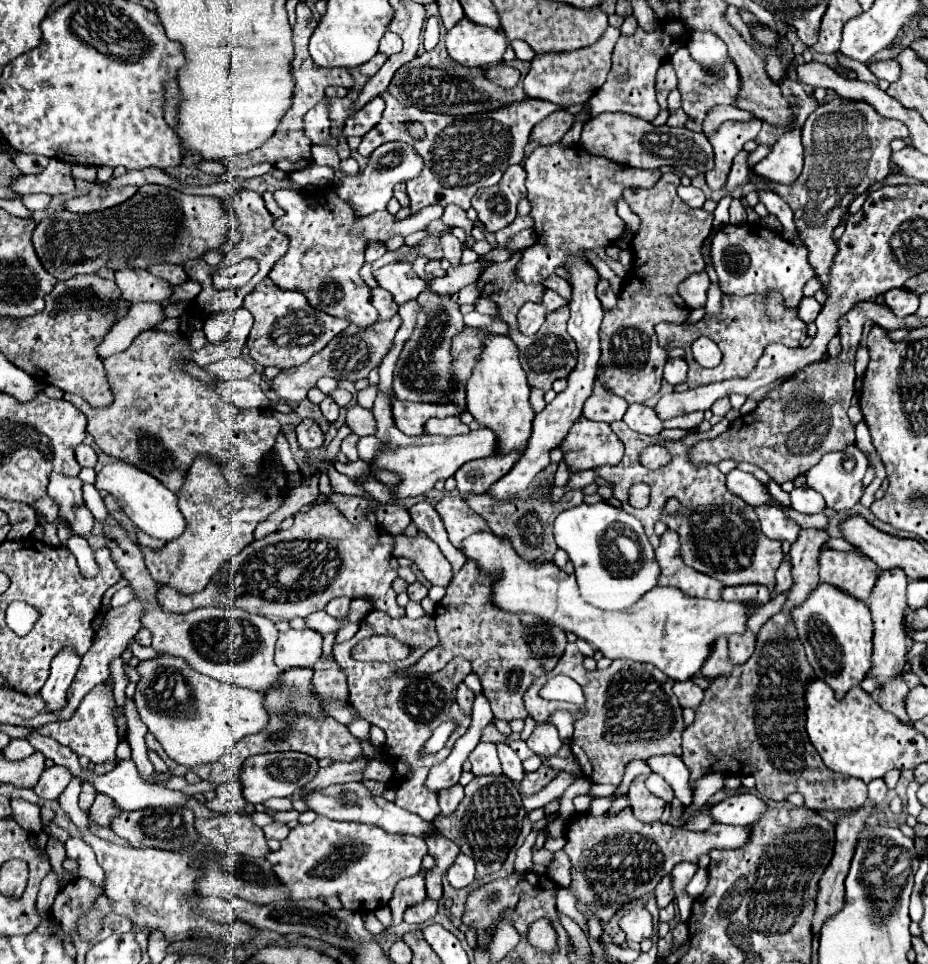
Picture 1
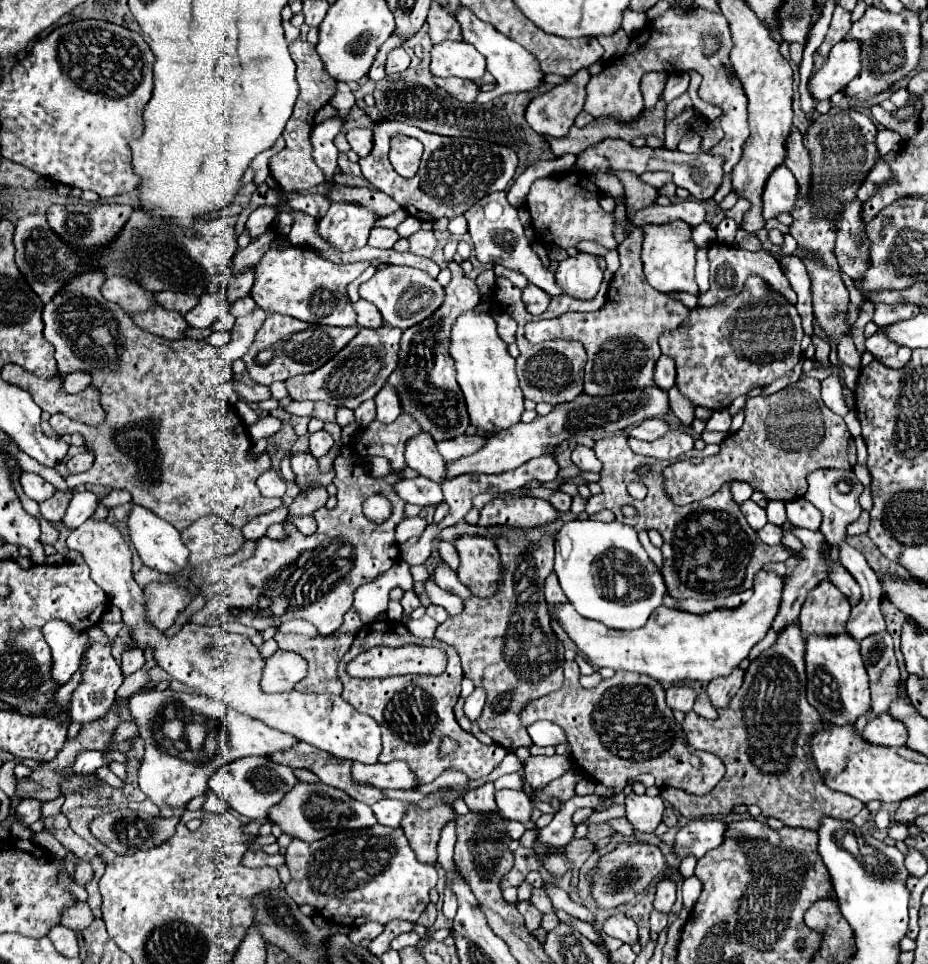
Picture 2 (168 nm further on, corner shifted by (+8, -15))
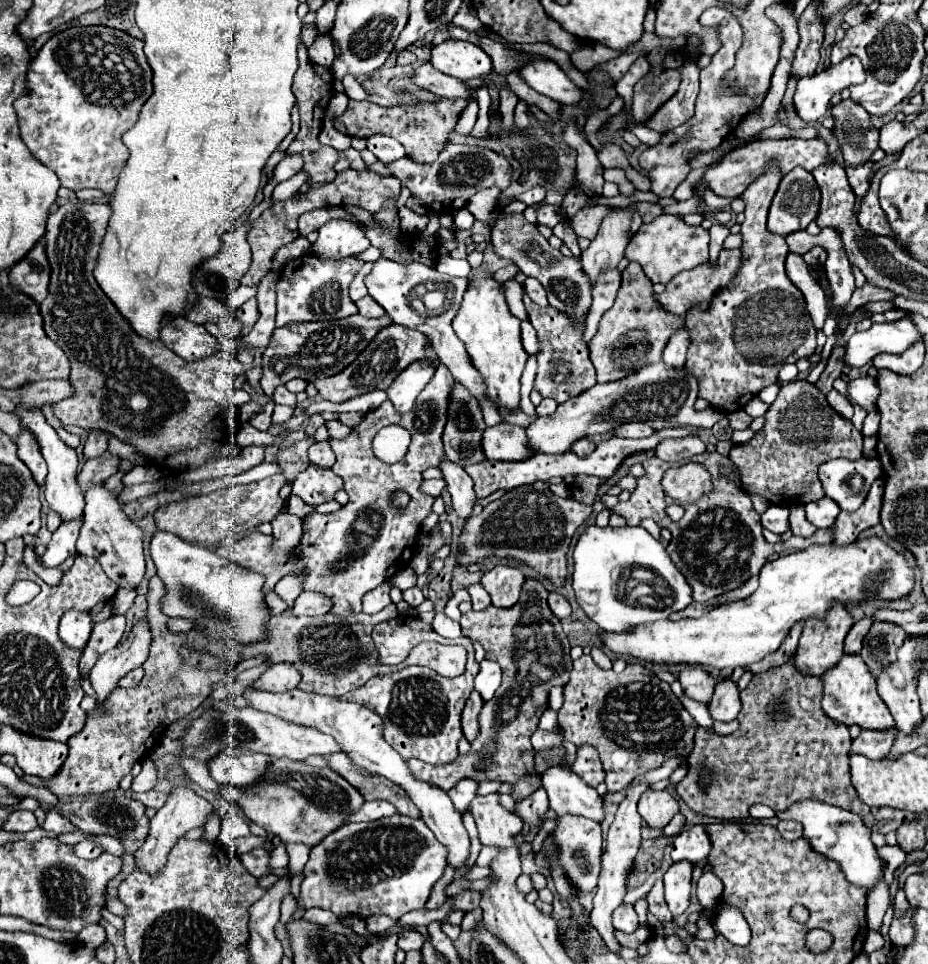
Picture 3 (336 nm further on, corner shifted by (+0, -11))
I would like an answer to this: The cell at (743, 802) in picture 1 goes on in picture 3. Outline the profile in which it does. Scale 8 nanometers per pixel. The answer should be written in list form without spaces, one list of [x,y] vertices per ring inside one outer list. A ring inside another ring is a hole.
[[[692,825],[690,829],[686,829],[674,837],[670,857],[674,863],[682,861],[682,859],[698,863],[698,861],[706,859],[708,853],[710,853],[710,841],[704,831],[704,825]]]

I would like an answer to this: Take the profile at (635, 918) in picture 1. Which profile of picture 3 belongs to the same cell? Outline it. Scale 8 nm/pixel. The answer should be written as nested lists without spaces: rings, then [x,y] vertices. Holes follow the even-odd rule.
[[[620,905],[614,911],[612,921],[614,921],[614,927],[620,929],[620,931],[624,931],[624,933],[632,933],[638,927],[638,915],[636,915],[636,911],[634,911],[632,905]]]

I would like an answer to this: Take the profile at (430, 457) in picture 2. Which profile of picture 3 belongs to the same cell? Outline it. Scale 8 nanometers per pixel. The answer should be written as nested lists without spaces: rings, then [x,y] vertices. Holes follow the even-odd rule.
[[[444,459],[444,463],[440,463],[440,469],[444,473],[446,487],[452,495],[452,507],[454,507],[456,515],[460,519],[468,519],[472,515],[474,501],[476,501],[476,493],[472,489],[470,475],[460,465],[456,465],[448,459]]]

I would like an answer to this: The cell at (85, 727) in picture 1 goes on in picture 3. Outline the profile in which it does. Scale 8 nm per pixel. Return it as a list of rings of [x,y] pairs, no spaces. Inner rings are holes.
[[[112,615],[106,621],[94,623],[90,639],[88,639],[88,643],[84,647],[84,653],[82,653],[82,659],[80,659],[82,689],[84,689],[86,695],[92,695],[92,685],[90,685],[90,679],[88,679],[90,669],[94,667],[96,659],[102,653],[114,649],[120,643],[124,627],[126,627],[126,617],[122,617],[122,615]]]

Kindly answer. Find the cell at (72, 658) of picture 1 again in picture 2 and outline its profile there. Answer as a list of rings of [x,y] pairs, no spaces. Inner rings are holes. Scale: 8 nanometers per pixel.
[[[48,621],[42,635],[52,649],[52,679],[56,687],[70,681],[72,673],[80,667],[82,651],[88,643],[88,633],[76,633],[64,621]]]

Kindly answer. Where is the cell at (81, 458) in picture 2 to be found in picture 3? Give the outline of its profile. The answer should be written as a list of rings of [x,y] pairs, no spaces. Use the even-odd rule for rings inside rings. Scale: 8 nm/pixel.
[[[94,431],[88,435],[86,443],[84,443],[84,455],[90,459],[90,457],[96,457],[96,455],[102,455],[106,449],[108,449],[108,433],[100,433],[100,431]]]

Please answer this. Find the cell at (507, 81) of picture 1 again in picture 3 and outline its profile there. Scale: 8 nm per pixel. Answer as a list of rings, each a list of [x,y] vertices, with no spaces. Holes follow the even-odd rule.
[[[424,63],[418,69],[414,69],[410,77],[418,87],[422,87],[438,97],[464,97],[464,95],[468,95],[468,87],[464,87],[464,81],[446,77],[444,73],[436,71],[430,63]]]

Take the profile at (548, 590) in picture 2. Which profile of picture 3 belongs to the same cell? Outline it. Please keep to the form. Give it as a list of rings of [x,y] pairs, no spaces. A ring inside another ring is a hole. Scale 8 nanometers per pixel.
[[[550,593],[550,595],[548,595],[548,607],[550,607],[550,611],[552,611],[558,619],[568,617],[570,611],[572,611],[570,603],[568,603],[560,593]]]

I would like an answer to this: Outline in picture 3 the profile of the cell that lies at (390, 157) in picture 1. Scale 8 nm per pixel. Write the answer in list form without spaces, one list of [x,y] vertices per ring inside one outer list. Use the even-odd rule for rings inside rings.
[[[344,219],[328,221],[318,231],[318,239],[312,245],[312,255],[330,261],[330,259],[346,259],[352,255],[362,253],[368,249],[370,243],[364,233],[360,233],[360,227],[356,223],[348,223]]]

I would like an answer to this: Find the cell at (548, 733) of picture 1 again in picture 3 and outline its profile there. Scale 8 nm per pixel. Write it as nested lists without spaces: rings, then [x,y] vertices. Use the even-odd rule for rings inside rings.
[[[548,767],[542,775],[550,809],[556,815],[578,815],[596,823],[604,821],[604,801],[594,787],[586,785],[574,771],[566,767]]]

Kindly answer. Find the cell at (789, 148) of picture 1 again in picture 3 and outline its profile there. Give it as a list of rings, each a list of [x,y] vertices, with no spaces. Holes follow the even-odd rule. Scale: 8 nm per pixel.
[[[796,167],[786,173],[780,181],[780,187],[772,199],[768,213],[768,231],[776,235],[790,235],[794,231],[806,229],[818,217],[820,207],[820,189],[814,177]]]

